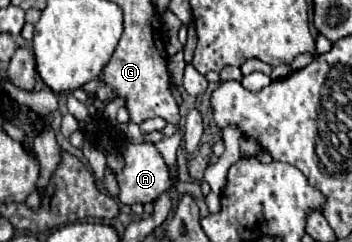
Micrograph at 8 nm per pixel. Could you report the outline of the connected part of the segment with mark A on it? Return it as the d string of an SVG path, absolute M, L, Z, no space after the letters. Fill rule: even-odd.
M116 141L118 151L124 155L126 167L118 173L120 201L126 205L156 201L170 189L168 169L156 151L154 143L126 143Z

